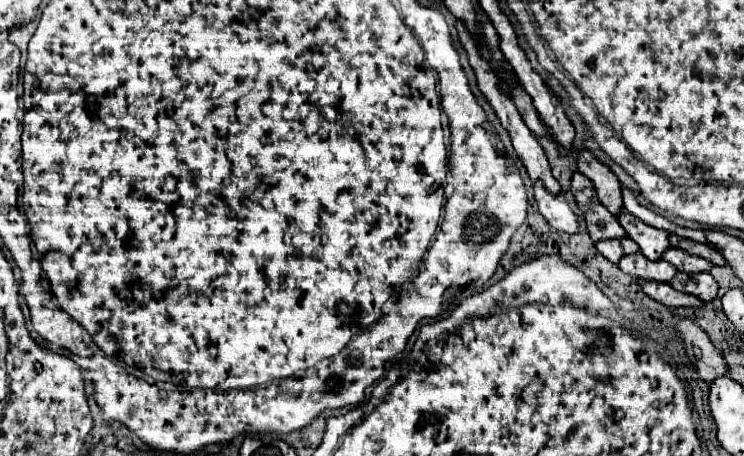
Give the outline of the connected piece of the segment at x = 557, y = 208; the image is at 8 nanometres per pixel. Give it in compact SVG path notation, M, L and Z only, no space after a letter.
M542 181L534 183L534 195L538 201L540 213L556 231L564 231L564 233L578 231L578 219L570 211L568 201L564 197L556 197L554 193L548 193L548 189L544 189Z

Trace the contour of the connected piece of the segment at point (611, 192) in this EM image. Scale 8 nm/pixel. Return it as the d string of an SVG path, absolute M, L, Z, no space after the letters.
M582 147L578 149L578 171L594 183L600 203L612 215L618 215L622 209L622 195L620 195L620 181L612 173L612 169L600 163L586 147Z

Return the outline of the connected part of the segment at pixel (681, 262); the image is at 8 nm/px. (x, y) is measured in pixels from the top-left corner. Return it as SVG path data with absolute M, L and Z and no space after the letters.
M670 247L664 257L668 263L672 263L676 269L680 271L686 271L686 273L698 273L698 271L710 271L714 265L710 261L704 261L702 257L696 257L696 255L690 255L690 253L684 253L684 249L676 249L676 247Z

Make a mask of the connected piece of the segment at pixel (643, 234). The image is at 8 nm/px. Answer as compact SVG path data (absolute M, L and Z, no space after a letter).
M624 209L624 213L620 213L618 221L624 227L624 231L628 233L628 237L638 243L640 251L648 259L652 259L652 261L660 259L662 253L670 247L668 233L664 233L662 229L652 229L650 225L644 225L640 219L632 217L632 213L628 213L626 209Z

